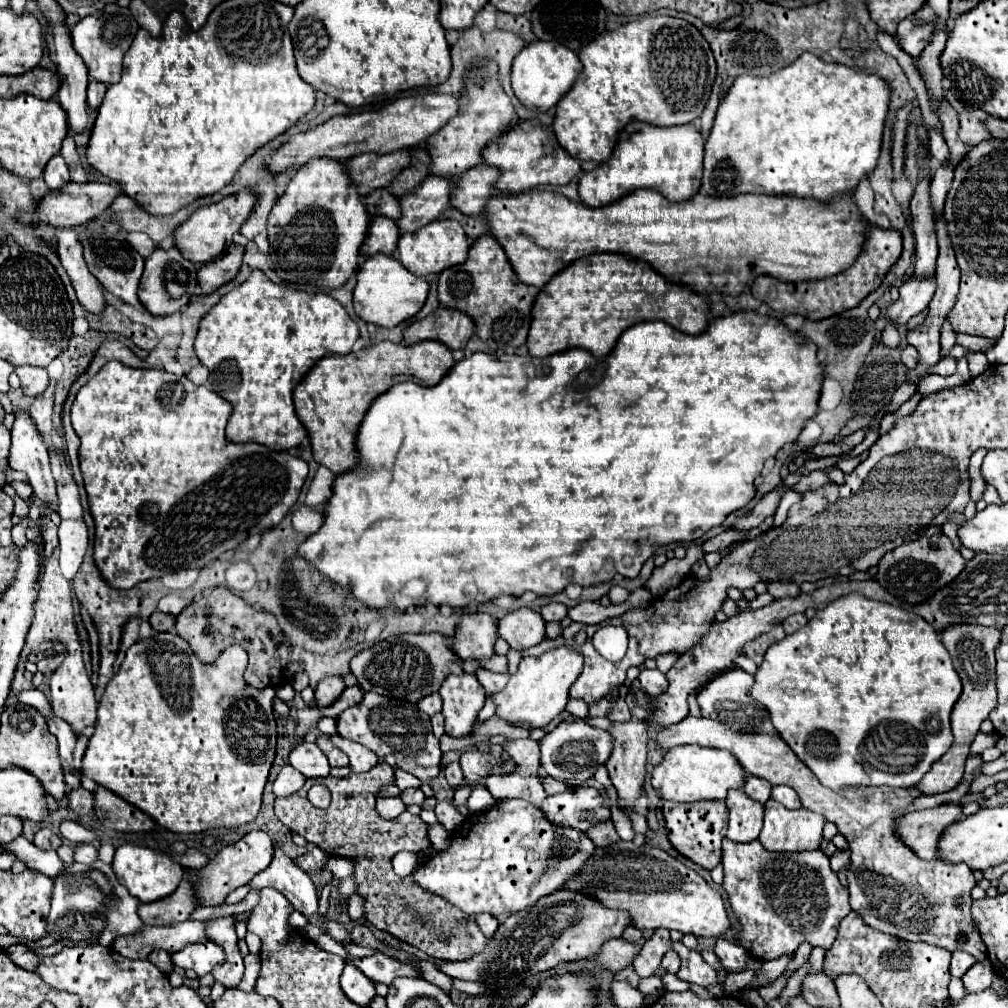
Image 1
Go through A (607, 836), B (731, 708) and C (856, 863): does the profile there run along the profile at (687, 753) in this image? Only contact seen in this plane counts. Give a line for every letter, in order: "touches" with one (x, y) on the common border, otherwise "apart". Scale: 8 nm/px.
A: apart
B: apart
C: touches (712, 748)

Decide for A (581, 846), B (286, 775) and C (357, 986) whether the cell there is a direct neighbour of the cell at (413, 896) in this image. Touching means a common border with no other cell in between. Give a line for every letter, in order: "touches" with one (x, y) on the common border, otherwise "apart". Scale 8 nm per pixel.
A: touches (437, 895)
B: touches (285, 797)
C: apart

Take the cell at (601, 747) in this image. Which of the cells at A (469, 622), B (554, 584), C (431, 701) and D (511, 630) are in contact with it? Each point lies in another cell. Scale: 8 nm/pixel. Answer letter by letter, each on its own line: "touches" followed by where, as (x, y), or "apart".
A: apart
B: apart
C: apart
D: apart

